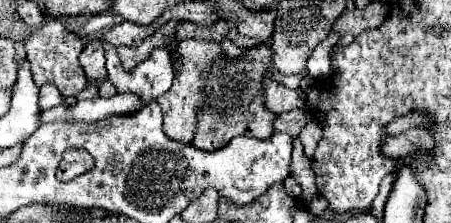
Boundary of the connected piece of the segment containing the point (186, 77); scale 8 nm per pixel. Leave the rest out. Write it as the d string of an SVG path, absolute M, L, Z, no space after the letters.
M204 39L180 41L178 53L182 57L182 65L174 67L174 83L172 83L170 91L158 99L158 105L162 107L162 113L164 113L164 133L174 141L190 145L194 139L194 131L196 131L196 115L198 115L198 109L202 103L204 81L212 69L210 65L218 59L218 55L224 55L224 53L222 53L220 45L204 41Z

